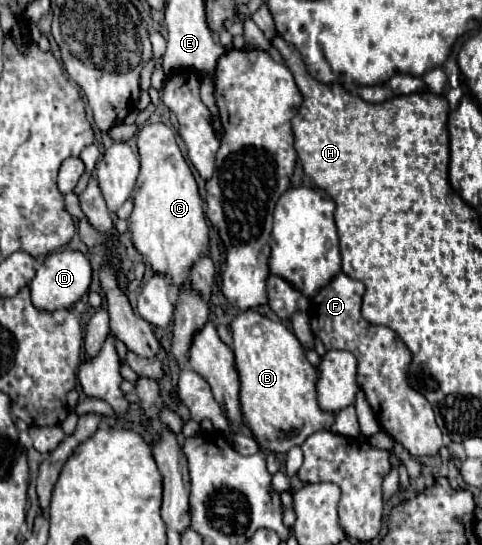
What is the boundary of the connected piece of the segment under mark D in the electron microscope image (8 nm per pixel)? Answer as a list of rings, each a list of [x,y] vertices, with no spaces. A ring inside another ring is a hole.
[[[74,250],[52,252],[44,258],[34,280],[30,282],[32,304],[38,310],[44,310],[44,312],[54,312],[54,310],[60,310],[60,308],[68,310],[88,292],[90,280],[92,280],[92,268],[90,268],[88,258],[82,252],[74,252]]]

